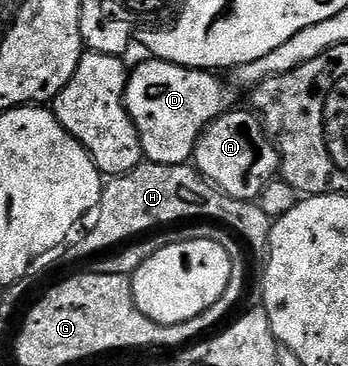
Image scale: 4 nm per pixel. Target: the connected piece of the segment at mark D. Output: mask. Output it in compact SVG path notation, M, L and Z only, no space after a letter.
M155 57L131 68L124 103L138 129L147 162L178 165L187 164L193 158L196 142L204 128L224 114L229 106L225 84L220 84L212 75L215 74L208 69L179 67Z

